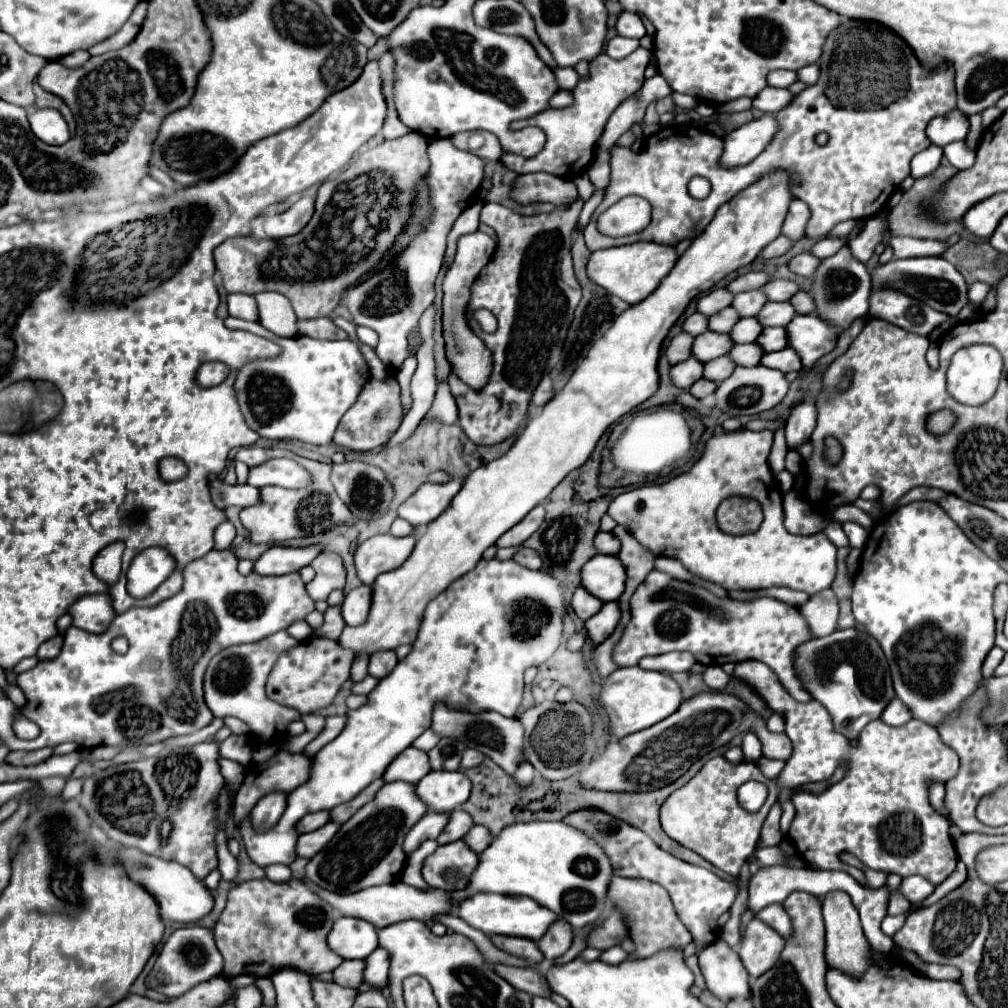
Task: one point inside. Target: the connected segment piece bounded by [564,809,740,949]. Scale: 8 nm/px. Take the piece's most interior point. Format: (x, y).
(700, 897)

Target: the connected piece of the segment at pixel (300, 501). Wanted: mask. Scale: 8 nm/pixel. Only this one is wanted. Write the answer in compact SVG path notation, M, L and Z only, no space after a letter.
M244 447L236 453L238 461L244 461L248 467L256 467L272 457L290 457L296 459L300 465L304 465L312 475L314 475L314 483L306 489L282 489L282 487L264 487L260 489L260 503L246 507L240 511L240 521L244 525L244 529L250 533L250 543L280 543L280 541L288 541L288 539L298 539L298 537L310 537L310 535L320 535L326 531L332 531L336 525L340 523L352 523L354 517L348 511L348 507L340 501L340 497L336 495L332 483L330 483L330 471L332 465L326 463L318 463L318 461L310 461L304 457L294 455L288 449L278 449L278 447L270 447L270 449L260 449L260 447Z

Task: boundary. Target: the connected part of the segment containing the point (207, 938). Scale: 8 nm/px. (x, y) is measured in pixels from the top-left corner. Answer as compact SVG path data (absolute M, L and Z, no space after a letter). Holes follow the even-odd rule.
M198 925L196 927L182 927L182 929L176 929L168 937L168 941L162 945L162 951L157 956L150 977L146 979L146 985L156 991L162 991L166 995L178 997L178 995L186 993L188 989L196 987L198 983L208 981L220 973L222 973L222 957L220 957L216 943L214 943L212 929L198 927ZM168 985L172 985L174 989L168 989Z

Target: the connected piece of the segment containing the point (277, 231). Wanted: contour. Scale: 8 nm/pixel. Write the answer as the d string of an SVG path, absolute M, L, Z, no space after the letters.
M302 195L288 211L266 217L266 223L264 223L266 237L278 239L278 237L296 235L312 219L312 213L314 213L314 197Z

